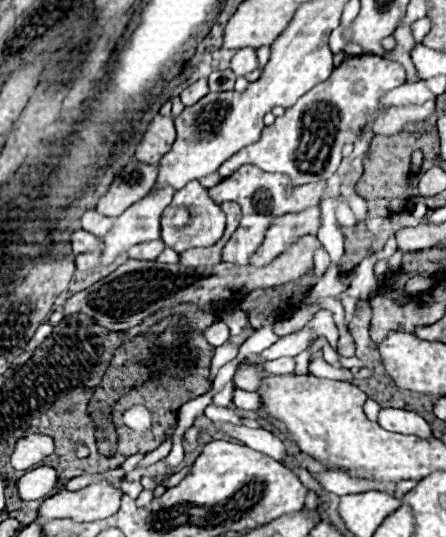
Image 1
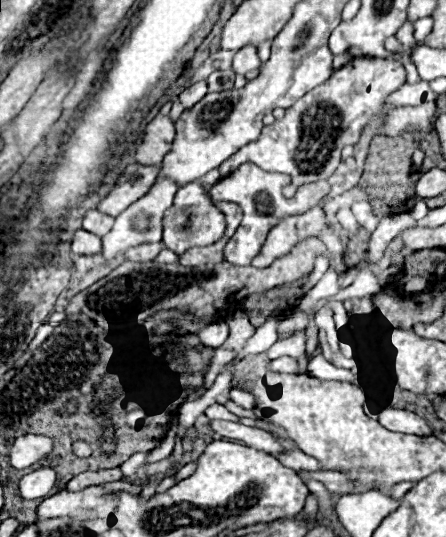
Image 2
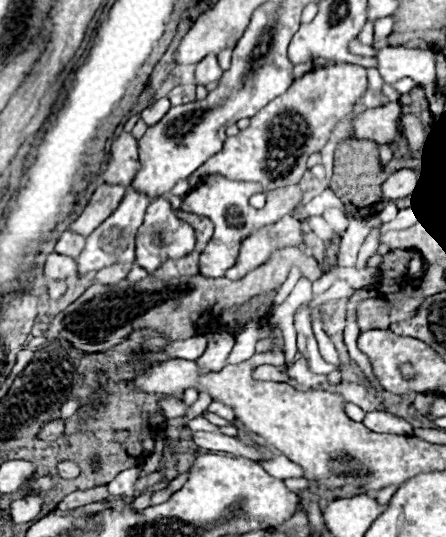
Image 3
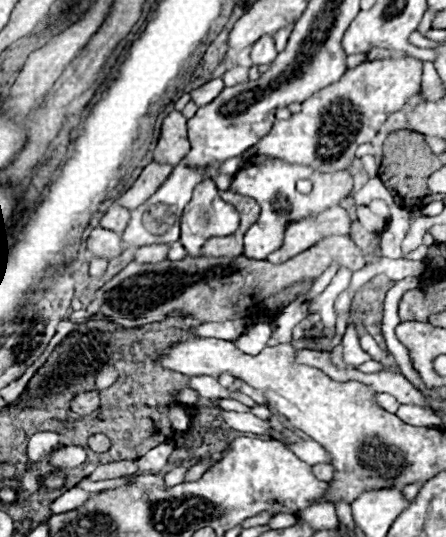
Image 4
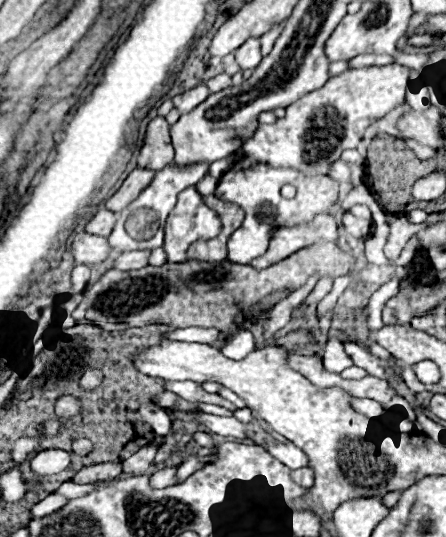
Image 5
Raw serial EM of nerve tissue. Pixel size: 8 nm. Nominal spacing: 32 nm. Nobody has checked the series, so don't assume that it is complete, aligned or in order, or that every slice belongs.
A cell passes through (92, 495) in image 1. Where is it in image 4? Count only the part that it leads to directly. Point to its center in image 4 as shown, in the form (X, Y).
(73, 499)

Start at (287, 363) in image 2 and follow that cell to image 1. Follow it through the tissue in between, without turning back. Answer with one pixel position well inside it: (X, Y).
(286, 365)

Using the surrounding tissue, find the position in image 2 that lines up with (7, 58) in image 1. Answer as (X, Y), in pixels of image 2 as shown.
(7, 58)

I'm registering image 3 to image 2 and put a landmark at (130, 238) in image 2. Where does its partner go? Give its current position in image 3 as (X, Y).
(103, 257)

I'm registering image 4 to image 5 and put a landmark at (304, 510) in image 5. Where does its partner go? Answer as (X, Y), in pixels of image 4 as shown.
(322, 505)

